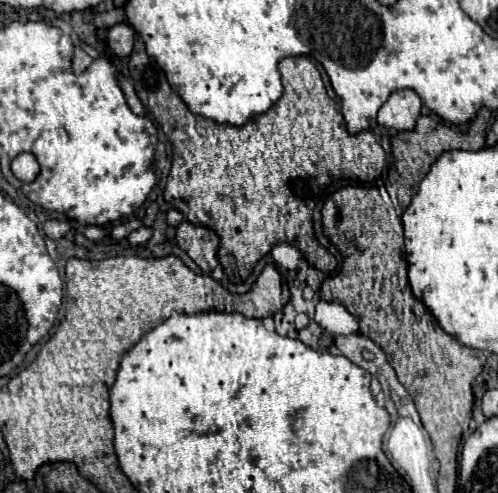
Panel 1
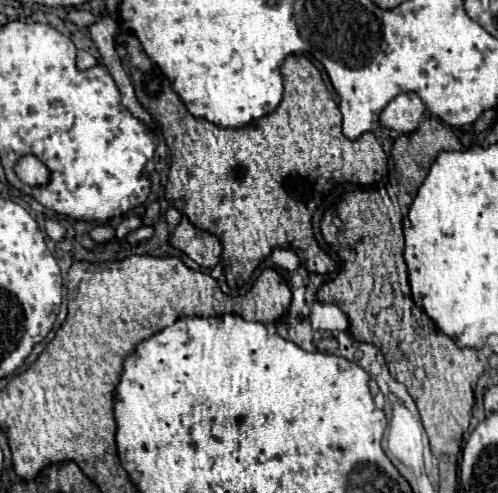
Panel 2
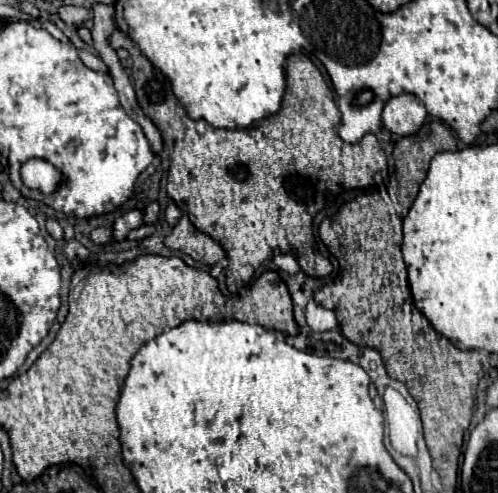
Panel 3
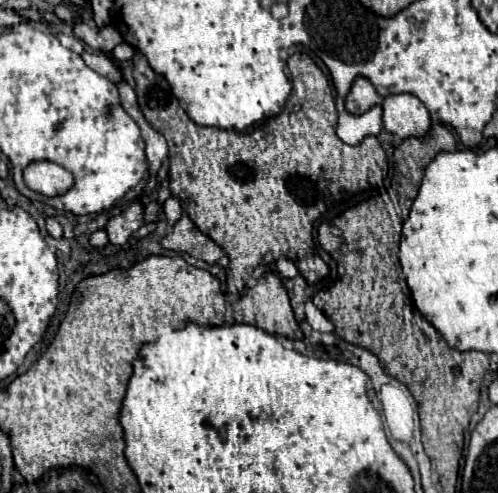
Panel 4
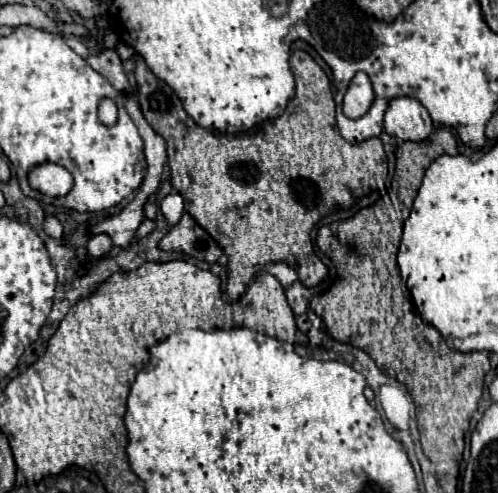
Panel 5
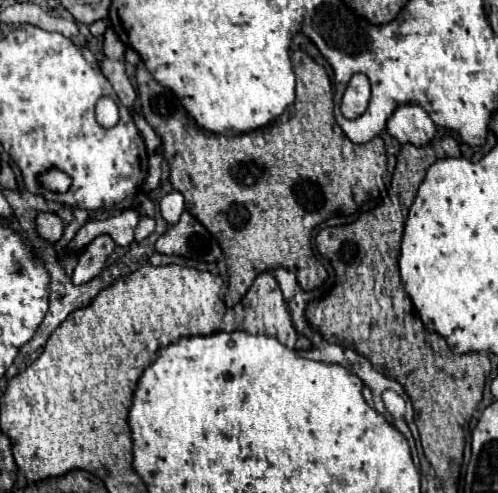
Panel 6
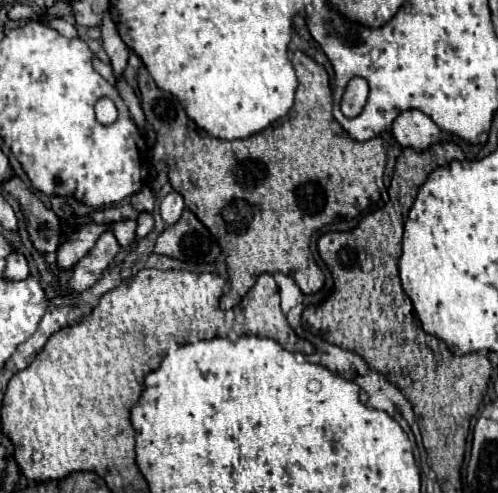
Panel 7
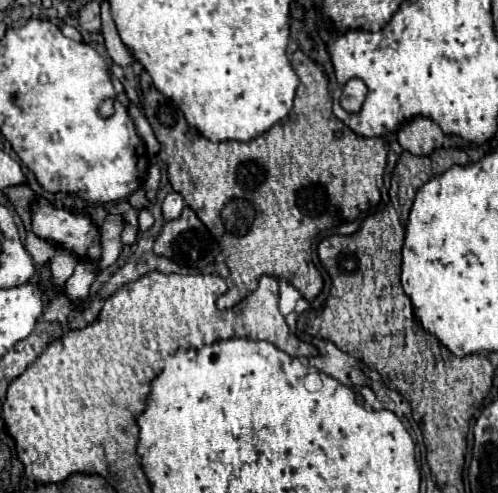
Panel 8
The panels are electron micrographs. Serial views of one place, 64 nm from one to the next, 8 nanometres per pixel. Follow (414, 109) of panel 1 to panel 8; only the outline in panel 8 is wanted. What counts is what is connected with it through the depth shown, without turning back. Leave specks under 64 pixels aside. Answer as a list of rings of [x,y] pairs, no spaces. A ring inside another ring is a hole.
[[[414,118],[398,130],[398,142],[416,156],[430,156],[444,142],[444,132],[428,118]]]

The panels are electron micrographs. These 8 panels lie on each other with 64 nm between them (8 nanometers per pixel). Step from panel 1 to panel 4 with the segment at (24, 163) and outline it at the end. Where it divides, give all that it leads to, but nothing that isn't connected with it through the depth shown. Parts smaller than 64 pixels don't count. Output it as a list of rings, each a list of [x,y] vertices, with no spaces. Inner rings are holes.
[[[48,160],[32,162],[24,169],[23,178],[30,189],[46,197],[63,195],[74,184],[72,174],[66,168]]]

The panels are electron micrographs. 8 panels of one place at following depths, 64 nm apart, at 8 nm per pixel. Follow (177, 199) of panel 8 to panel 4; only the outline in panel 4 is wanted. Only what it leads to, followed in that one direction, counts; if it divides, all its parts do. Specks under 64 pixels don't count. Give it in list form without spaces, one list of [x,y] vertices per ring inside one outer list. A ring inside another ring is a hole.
[[[170,196],[170,198],[164,202],[164,214],[166,214],[166,218],[168,218],[170,224],[174,224],[176,220],[180,220],[180,216],[182,216],[180,200],[174,198],[174,196]]]

